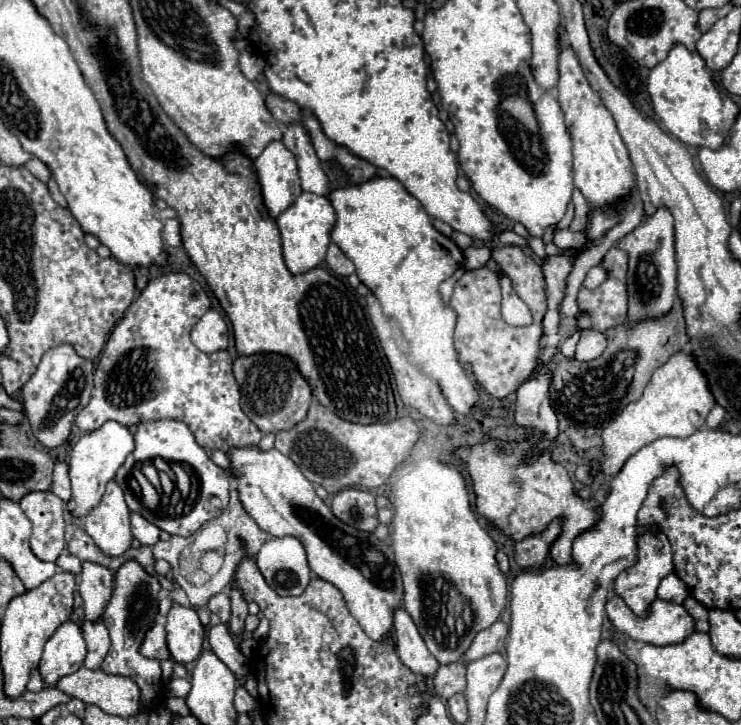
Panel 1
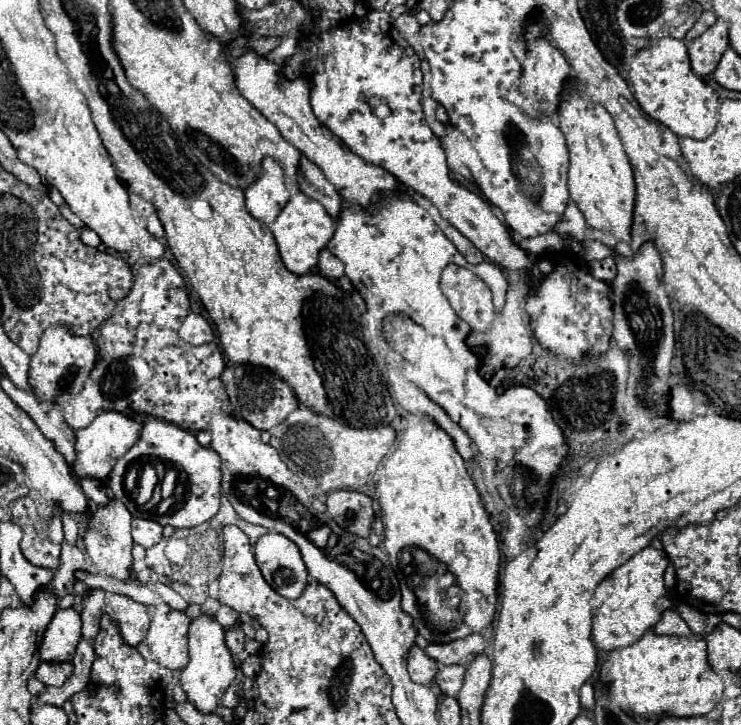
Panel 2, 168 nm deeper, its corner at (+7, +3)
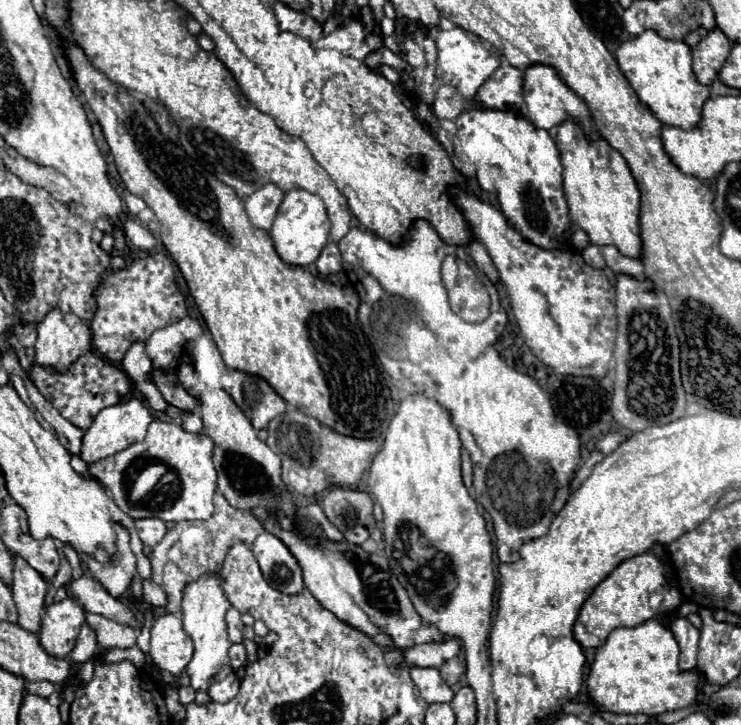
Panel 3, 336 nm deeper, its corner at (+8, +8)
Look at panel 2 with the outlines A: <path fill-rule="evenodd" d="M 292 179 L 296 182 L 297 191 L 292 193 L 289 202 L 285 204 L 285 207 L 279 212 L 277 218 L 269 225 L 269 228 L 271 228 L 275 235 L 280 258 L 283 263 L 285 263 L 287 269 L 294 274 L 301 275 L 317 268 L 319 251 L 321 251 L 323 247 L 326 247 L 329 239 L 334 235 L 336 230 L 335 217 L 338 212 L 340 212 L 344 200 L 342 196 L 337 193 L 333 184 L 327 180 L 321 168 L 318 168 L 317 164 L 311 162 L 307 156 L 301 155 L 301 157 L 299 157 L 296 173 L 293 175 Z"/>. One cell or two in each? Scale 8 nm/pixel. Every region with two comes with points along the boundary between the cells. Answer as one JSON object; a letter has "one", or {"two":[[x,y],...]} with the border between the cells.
{"A":{"two":[[297,191],[316,199],[334,217]]}}

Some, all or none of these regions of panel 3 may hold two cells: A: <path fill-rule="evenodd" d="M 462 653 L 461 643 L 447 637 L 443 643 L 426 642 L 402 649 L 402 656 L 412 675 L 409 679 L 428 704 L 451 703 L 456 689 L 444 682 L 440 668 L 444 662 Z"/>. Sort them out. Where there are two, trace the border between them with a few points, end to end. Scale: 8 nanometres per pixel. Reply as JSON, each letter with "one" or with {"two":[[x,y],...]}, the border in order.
{"A":{"two":[[409,667],[411,665],[434,667],[438,670]]}}

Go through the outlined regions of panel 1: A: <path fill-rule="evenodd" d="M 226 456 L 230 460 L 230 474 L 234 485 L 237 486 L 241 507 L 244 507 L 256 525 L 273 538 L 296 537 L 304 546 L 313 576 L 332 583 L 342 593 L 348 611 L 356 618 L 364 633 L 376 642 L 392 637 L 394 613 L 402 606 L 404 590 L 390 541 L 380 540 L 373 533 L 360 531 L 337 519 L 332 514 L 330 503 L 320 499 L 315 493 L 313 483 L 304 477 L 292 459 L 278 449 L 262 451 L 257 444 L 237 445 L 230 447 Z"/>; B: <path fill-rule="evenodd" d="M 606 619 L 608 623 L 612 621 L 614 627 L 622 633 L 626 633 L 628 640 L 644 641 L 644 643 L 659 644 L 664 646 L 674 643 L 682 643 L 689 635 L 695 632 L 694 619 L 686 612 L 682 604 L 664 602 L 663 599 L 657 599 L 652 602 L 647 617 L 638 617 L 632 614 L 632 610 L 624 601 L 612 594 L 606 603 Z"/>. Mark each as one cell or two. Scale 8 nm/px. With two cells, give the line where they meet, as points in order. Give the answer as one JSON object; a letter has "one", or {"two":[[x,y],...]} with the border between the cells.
{"A":"one","B":"one"}

